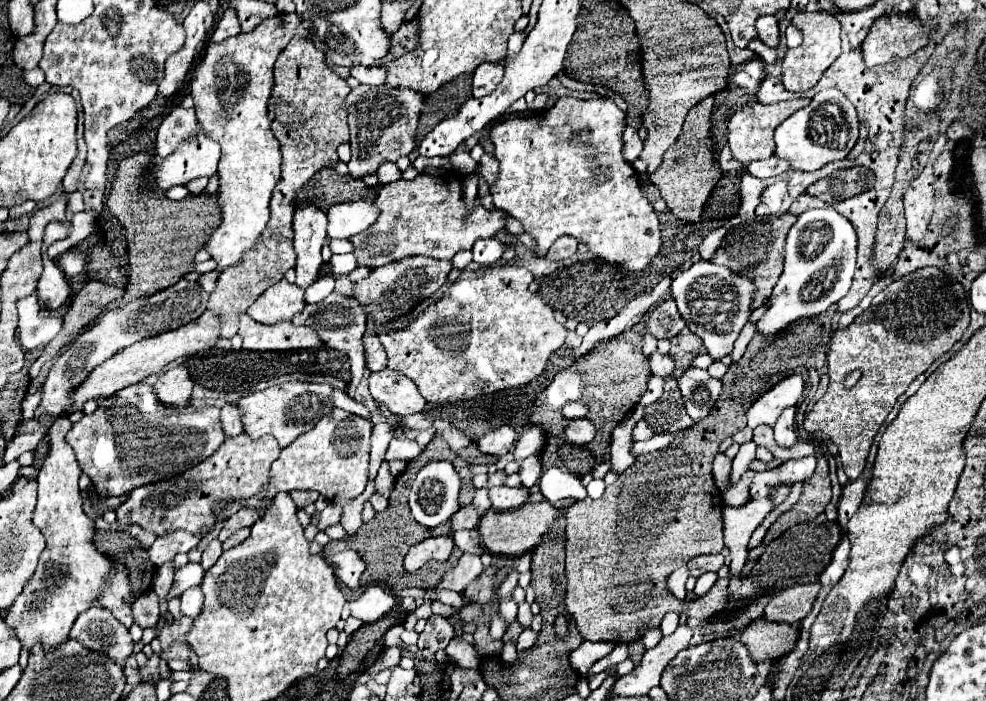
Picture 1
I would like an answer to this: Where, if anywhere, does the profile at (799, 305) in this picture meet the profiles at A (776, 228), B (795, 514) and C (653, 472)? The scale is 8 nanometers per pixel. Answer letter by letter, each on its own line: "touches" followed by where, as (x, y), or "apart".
A: touches (783, 259)
B: apart
C: touches (783, 327)

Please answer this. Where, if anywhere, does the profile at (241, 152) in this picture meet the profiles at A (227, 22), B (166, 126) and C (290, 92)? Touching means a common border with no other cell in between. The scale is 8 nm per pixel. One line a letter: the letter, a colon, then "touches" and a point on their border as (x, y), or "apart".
A: touches (225, 39)
B: touches (195, 114)
C: touches (280, 162)

